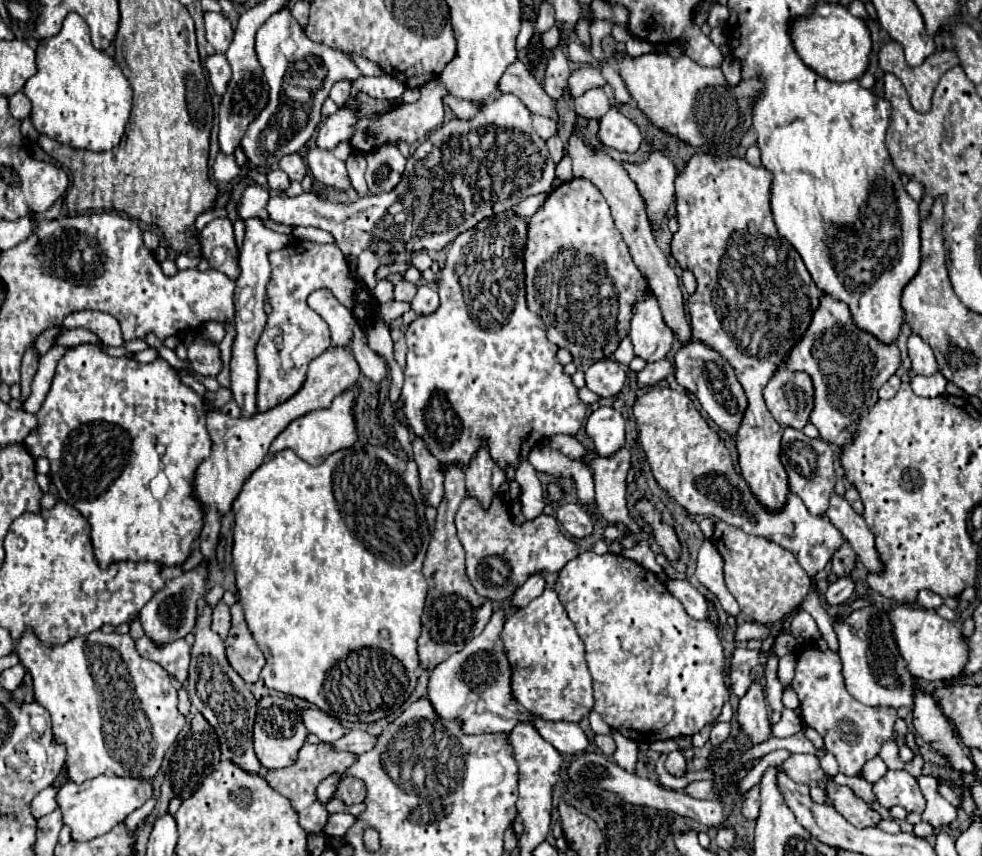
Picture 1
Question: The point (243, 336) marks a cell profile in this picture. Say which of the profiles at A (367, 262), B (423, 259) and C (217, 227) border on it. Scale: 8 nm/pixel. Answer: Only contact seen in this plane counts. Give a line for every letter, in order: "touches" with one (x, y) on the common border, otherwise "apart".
A: apart
B: apart
C: touches (238, 265)

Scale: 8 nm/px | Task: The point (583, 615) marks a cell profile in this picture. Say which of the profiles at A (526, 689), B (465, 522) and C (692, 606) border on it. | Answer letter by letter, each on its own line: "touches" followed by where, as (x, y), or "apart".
A: touches (583, 644)
B: touches (567, 562)
C: touches (683, 606)

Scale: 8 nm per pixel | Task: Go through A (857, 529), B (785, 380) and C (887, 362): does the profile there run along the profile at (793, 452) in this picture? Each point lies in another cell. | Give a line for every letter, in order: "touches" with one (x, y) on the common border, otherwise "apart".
A: touches (828, 503)
B: touches (792, 427)
C: touches (824, 440)

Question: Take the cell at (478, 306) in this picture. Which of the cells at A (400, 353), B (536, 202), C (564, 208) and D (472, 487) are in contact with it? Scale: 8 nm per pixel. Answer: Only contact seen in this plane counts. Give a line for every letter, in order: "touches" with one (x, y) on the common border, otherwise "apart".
A: touches (406, 348)
B: touches (519, 215)
C: touches (525, 291)
D: touches (489, 456)

